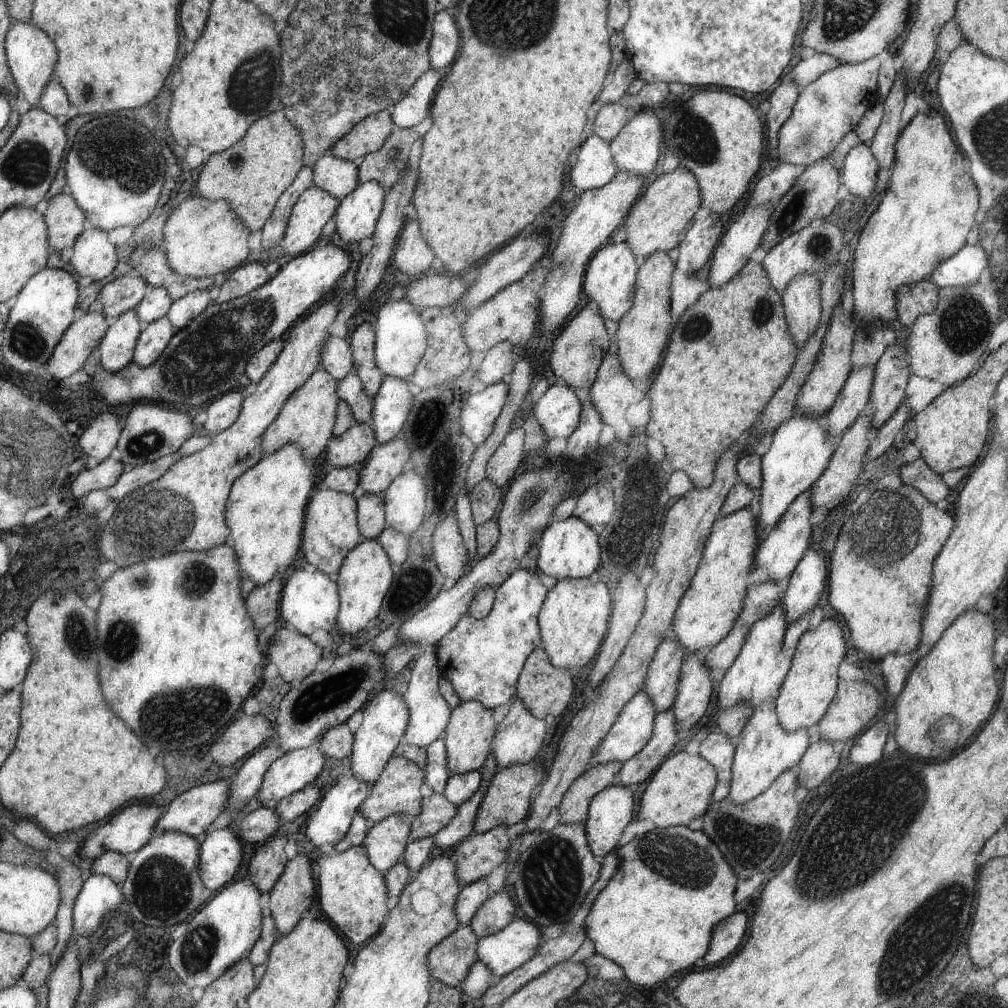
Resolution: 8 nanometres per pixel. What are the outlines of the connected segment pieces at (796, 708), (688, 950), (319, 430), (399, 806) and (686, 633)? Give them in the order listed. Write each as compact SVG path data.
M834 619L820 623L814 631L806 631L797 644L797 652L793 656L792 668L783 683L781 692L774 704L782 728L793 733L801 728L810 728L825 718L833 700L837 696L840 684L839 668L846 654L846 646L842 640L842 630Z
M678 825L677 827L668 827L661 829L657 827L653 831L637 835L633 840L630 840L622 848L618 849L616 872L612 878L606 883L606 886L601 890L601 893L595 898L595 901L589 908L588 916L585 918L584 926L586 927L587 936L594 942L596 954L609 958L616 962L630 982L638 984L638 986L652 986L652 984L660 984L664 980L668 980L672 974L682 972L692 968L692 964L703 958L708 966L720 964L724 958L728 958L744 940L746 936L746 928L748 928L748 916L745 911L735 912L736 904L734 904L734 891L736 890L736 882L738 882L737 874L732 872L732 868L728 866L728 862L722 858L720 850L716 848L716 844L706 838L702 831L692 831L686 826Z
M318 368L314 374L285 400L280 414L274 419L272 426L265 431L262 448L265 454L276 452L288 443L298 444L307 459L315 460L327 449L330 438L333 438L337 424L339 382L328 370Z
M394 755L389 760L380 779L373 784L368 799L361 804L359 812L368 820L375 823L384 820L390 815L410 815L417 817L420 812L420 788L424 784L424 774L420 766L414 761L409 761L406 757Z
M741 480L729 492L728 498L725 499L724 508L722 508L721 518L718 518L716 524L714 524L712 534L705 544L700 568L697 574L693 576L691 586L685 592L685 596L677 608L677 614L675 615L670 634L674 634L680 644L683 644L687 654L692 651L705 652L715 644L720 643L733 630L743 611L747 598L746 588L749 588L746 580L748 580L748 574L750 574L750 570L754 566L754 554L758 552L756 550L756 546L758 546L758 540L756 540L756 516L754 516L754 512L749 507L752 498L754 498L753 488Z

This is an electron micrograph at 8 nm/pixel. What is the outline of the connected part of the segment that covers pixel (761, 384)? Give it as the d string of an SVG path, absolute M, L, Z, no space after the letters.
M749 259L729 283L704 292L677 322L662 366L647 392L651 402L650 420L640 435L660 440L664 445L664 460L674 470L685 472L695 487L709 487L721 456L756 426L764 409L789 378L798 351L789 331L781 293L773 287L766 268Z

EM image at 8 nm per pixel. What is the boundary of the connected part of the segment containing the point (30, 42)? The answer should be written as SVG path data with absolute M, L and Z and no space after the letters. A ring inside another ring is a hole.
M15 21L8 36L7 52L18 90L36 108L57 68L58 50L52 39L36 25Z

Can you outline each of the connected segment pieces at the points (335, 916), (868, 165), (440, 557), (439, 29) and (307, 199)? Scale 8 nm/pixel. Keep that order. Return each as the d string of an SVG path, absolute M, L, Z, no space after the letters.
M355 846L339 853L326 850L311 859L319 888L320 908L335 927L340 928L354 944L364 944L378 935L389 920L386 908L388 887L384 874L371 863L367 848Z
M861 142L852 147L845 156L841 172L841 183L860 198L870 198L875 194L878 184L879 162L872 148Z
M454 510L436 527L433 538L433 559L439 573L452 582L464 578L468 574L469 550Z
M443 8L437 12L429 48L434 68L444 70L458 56L458 52L462 48L462 36L459 26L456 26L456 21L450 16L450 10Z
M314 185L308 187L293 206L280 248L294 257L308 252L308 248L320 238L322 228L326 226L326 222L334 216L334 212L337 212L336 206L338 206L338 202L340 202L338 197L335 197L326 189L321 189Z

